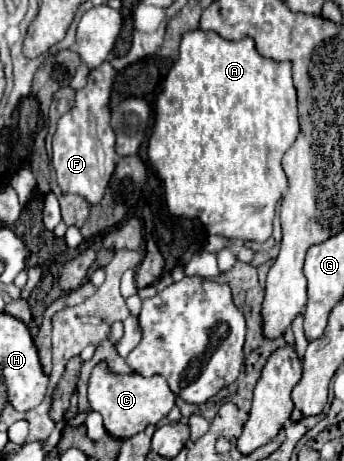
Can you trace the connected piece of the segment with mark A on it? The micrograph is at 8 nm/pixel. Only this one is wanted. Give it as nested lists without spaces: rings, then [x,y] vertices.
[[[192,30],[182,36],[180,58],[168,72],[156,100],[156,120],[148,140],[148,160],[160,174],[170,214],[198,218],[208,234],[266,242],[278,200],[286,188],[282,156],[298,138],[292,64],[258,54],[252,38],[226,40],[216,32]]]

